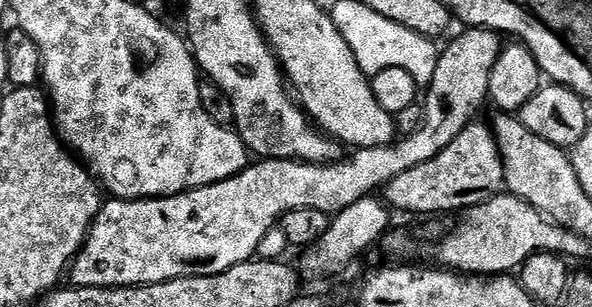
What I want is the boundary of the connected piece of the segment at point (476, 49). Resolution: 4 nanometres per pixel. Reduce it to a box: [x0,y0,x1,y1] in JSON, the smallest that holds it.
[70,27,502,289]

